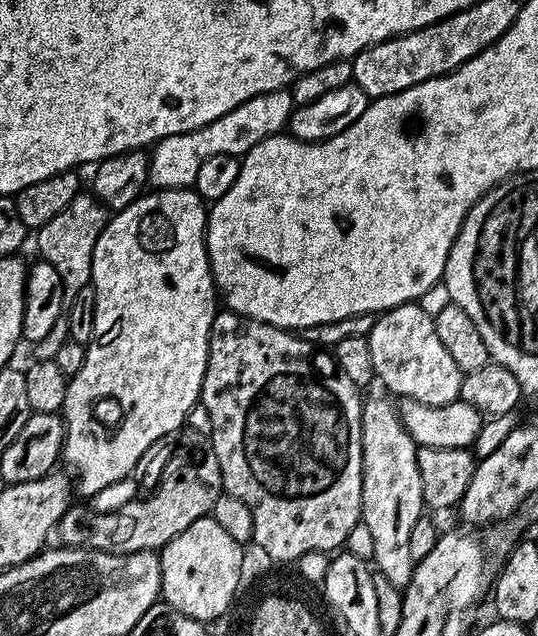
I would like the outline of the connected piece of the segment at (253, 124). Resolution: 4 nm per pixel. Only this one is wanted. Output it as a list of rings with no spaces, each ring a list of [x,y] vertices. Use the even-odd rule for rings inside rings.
[[[291,88],[276,89],[239,103],[239,107],[227,111],[227,115],[219,115],[219,119],[195,131],[167,135],[152,146],[149,153],[149,185],[154,190],[192,187],[195,175],[199,175],[199,167],[203,167],[203,162],[211,159],[211,155],[244,157],[251,151],[251,147],[255,147],[263,139],[278,136],[288,126],[294,108]]]

